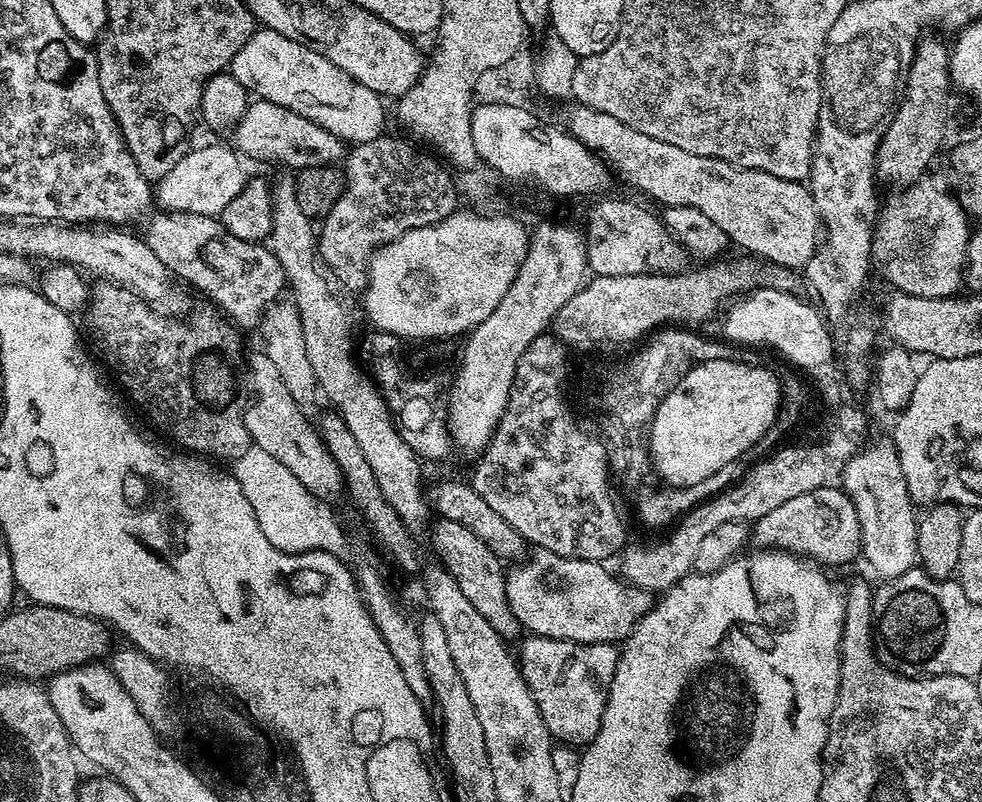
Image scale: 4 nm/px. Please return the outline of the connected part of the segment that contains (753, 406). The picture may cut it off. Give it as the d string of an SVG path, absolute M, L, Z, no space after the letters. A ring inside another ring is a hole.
M739 358L711 360L694 366L686 378L682 378L682 382L678 382L678 386L674 386L674 390L664 396L653 419L650 455L655 475L665 485L674 487L692 486L709 478L728 462L734 462L750 451L777 421L780 410L780 386L772 368L763 368L760 364L743 364Z

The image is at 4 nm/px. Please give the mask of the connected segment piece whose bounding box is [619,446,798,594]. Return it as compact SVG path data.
M791 446L777 447L771 454L752 464L748 472L731 487L725 488L707 503L693 508L668 532L673 531L665 540L660 540L657 544L629 543L619 557L620 568L625 576L623 579L633 589L653 594L663 594L669 588L673 588L693 571L695 554L701 543L722 523L755 522L770 514L770 510L782 506L782 502L798 498L798 494L794 494L794 480L796 480L794 460L798 462L798 456L794 456Z

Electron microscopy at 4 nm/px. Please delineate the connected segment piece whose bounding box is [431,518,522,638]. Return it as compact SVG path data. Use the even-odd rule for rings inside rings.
M443 518L435 522L436 525L431 525L435 559L455 578L462 594L466 594L466 598L474 602L474 610L478 610L478 614L482 614L482 618L486 618L486 622L490 622L490 626L494 626L500 636L511 638L521 635L520 622L512 613L504 591L506 568L500 557L492 553L490 546L486 546L486 542L482 542L482 538L474 534L474 530L466 530L466 526Z

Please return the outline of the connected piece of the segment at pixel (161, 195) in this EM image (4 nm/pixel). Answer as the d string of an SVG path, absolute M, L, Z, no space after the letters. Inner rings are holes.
M208 144L205 148L193 147L170 174L161 179L154 188L154 200L161 209L170 212L188 212L191 216L219 217L224 206L229 205L246 183L246 175L240 169L241 161L231 147Z

